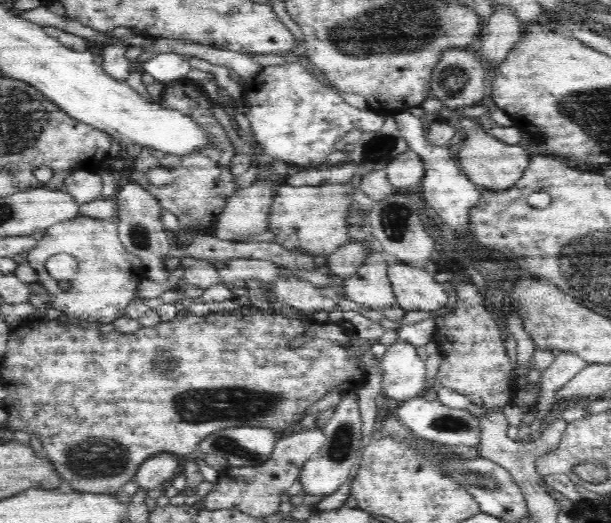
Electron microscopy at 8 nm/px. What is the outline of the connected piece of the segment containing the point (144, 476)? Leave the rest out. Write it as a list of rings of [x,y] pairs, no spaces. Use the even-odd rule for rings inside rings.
[[[159,453],[149,457],[138,468],[132,481],[139,485],[139,489],[156,493],[159,486],[177,475],[181,466],[179,457],[173,453]]]

